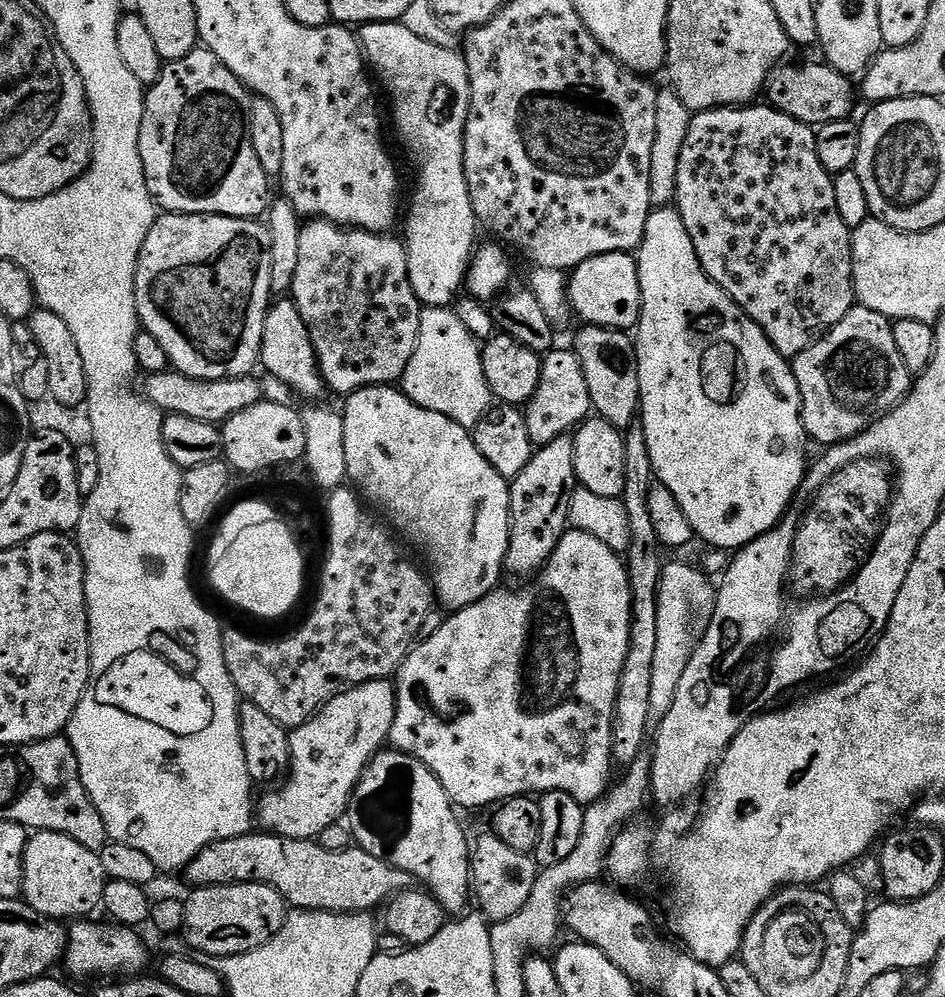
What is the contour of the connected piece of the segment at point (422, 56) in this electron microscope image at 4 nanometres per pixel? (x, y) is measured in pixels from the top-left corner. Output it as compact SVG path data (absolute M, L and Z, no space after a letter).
M391 20L363 25L358 35L360 51L364 53L369 69L388 91L396 136L400 139L401 146L408 151L409 158L416 163L416 189L412 192L412 205L408 208L408 221L404 224L405 234L402 236L408 250L408 277L414 294L424 306L451 305L461 295L460 287L468 272L467 295L485 302L495 301L511 285L508 283L512 280L512 260L507 256L509 253L496 242L482 245L472 256L478 221L470 202L470 190L464 173L464 131L472 91L463 51L434 46L434 42L426 42L426 38L418 38L418 34L406 30L402 22Z

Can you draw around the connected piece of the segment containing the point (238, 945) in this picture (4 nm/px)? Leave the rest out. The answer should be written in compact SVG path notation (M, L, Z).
M223 884L222 886L197 888L191 894L192 897L184 900L186 918L182 936L188 939L189 946L193 948L189 949L193 953L203 954L205 957L237 956L270 942L282 930L290 911L290 906L282 898L282 894L265 884Z

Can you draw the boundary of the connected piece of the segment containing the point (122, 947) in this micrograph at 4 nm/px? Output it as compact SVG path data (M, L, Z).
M80 918L67 929L64 955L62 957L63 967L68 967L72 976L100 976L96 978L127 978L139 976L145 971L148 964L148 948L140 941L140 932L131 928L125 928L123 924L108 922L95 924L95 919Z

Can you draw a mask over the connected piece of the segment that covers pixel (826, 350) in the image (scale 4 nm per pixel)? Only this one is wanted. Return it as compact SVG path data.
M853 306L842 322L835 324L791 361L792 373L800 391L800 417L804 419L805 433L815 443L831 446L854 438L889 408L896 407L912 391L914 376L906 370L906 362L902 362L898 346L894 346L892 325L893 321L874 310Z

